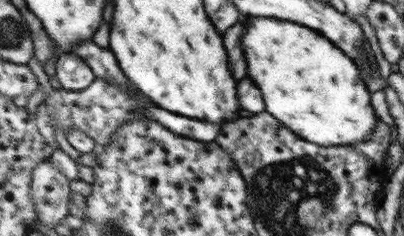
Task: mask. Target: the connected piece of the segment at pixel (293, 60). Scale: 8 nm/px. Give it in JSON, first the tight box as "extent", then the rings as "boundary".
{"extent":[242,16,376,147],"boundary":[[[250,16],[242,47],[248,59],[248,77],[262,91],[266,111],[295,135],[332,147],[363,143],[375,131],[376,115],[358,67],[327,36],[290,20]]]}

